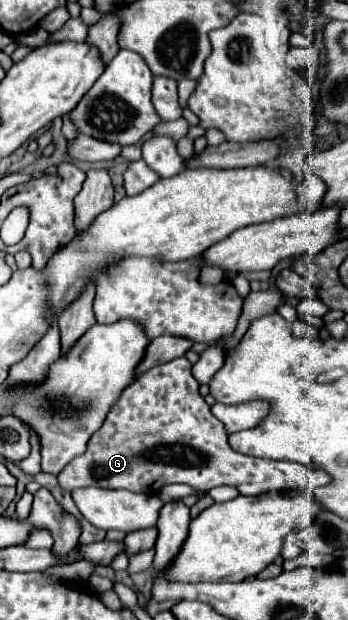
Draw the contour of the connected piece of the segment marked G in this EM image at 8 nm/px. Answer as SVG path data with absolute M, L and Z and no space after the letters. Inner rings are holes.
M174 358L166 364L154 366L148 372L142 372L132 386L128 386L120 400L110 410L106 422L88 442L88 450L82 456L70 460L64 470L58 474L58 482L66 490L82 488L82 486L98 486L98 488L122 488L130 492L142 494L158 494L164 484L188 484L196 490L212 490L216 486L228 484L238 488L244 496L258 496L272 490L304 490L308 488L306 474L308 468L296 462L284 460L266 460L238 454L228 444L228 434L224 434L224 426L210 412L210 406L198 394L198 382L192 376L192 364L188 358Z

